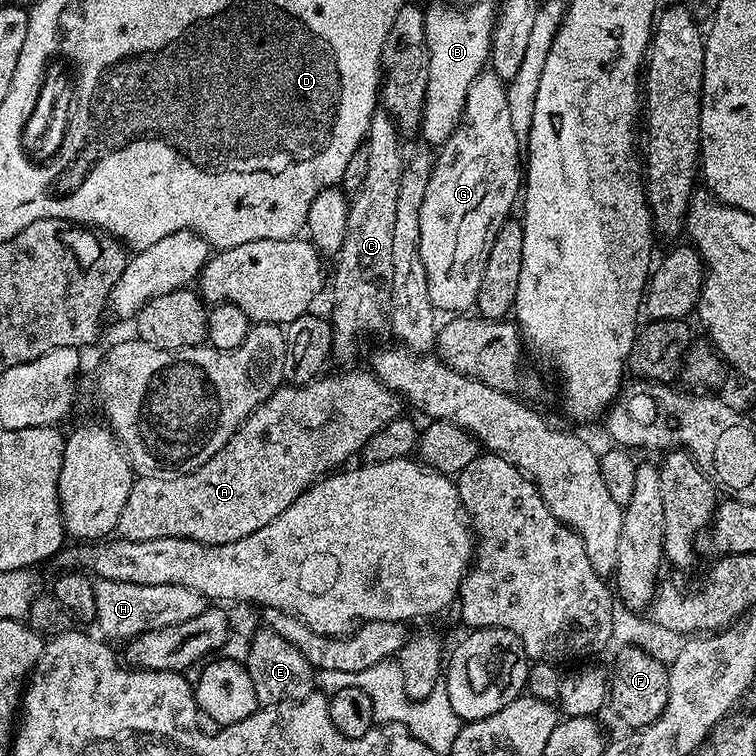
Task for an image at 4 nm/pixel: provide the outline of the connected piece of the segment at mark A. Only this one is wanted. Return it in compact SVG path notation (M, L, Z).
M340 370L337 376L321 375L303 386L281 386L266 402L249 414L246 422L202 466L183 474L153 474L133 479L130 498L122 506L116 532L126 540L150 538L186 538L203 544L238 542L254 530L262 530L266 522L274 522L317 480L347 465L352 455L363 453L366 442L392 420L401 415L402 400L388 391L371 371Z

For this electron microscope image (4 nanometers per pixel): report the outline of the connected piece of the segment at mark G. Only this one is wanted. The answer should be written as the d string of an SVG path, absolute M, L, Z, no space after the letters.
M485 70L480 73L480 77L470 86L454 134L450 134L446 143L439 145L438 155L432 165L430 182L426 186L426 198L422 198L422 210L418 214L420 257L422 258L422 266L426 266L426 286L430 292L430 302L441 313L448 312L444 314L464 314L475 305L478 298L478 286L482 286L482 273L486 271L486 258L490 258L490 246L494 246L494 238L498 234L498 230L504 225L505 220L509 219L511 212L508 211L515 204L517 207L518 197L522 192L522 146L518 142L518 138L514 138L514 125L510 123L510 106L506 102L507 93L505 81L499 80L495 72Z

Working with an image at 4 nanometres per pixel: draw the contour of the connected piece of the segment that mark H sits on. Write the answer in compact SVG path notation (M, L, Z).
M97 579L95 627L108 632L107 639L127 642L138 634L165 628L194 618L208 607L208 601L200 592L184 586L138 586L130 582L114 582Z

